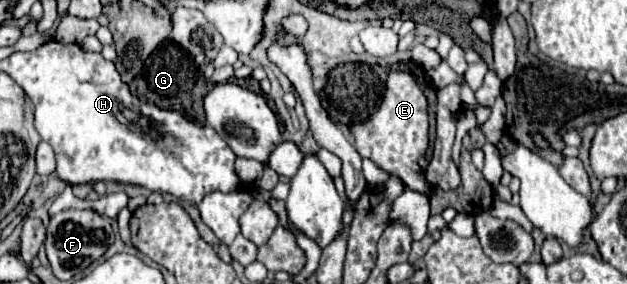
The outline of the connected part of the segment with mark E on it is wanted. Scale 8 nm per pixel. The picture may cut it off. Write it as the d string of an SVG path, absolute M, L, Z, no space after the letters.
M391 71L385 81L385 93L379 109L367 117L367 121L359 121L359 125L349 125L347 129L355 139L355 149L361 157L371 159L389 175L399 177L409 189L431 197L431 185L427 185L425 173L419 167L419 159L425 155L429 145L427 99L409 73Z

